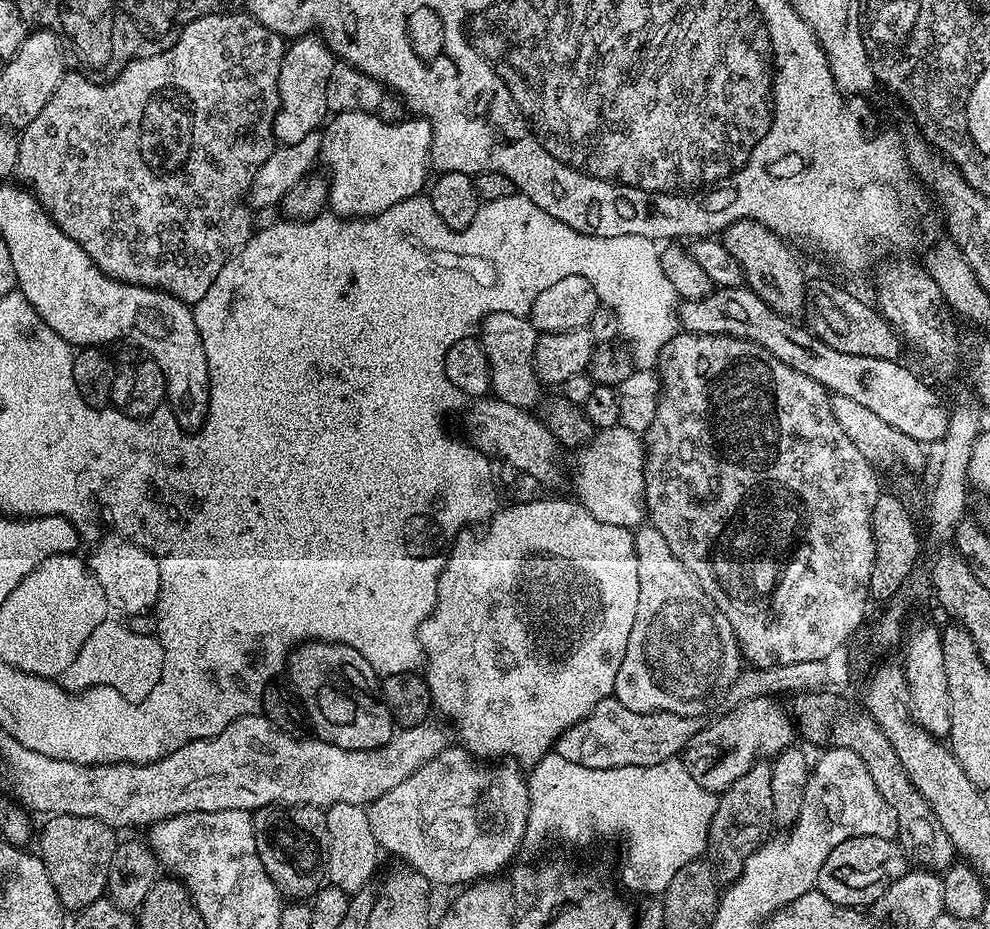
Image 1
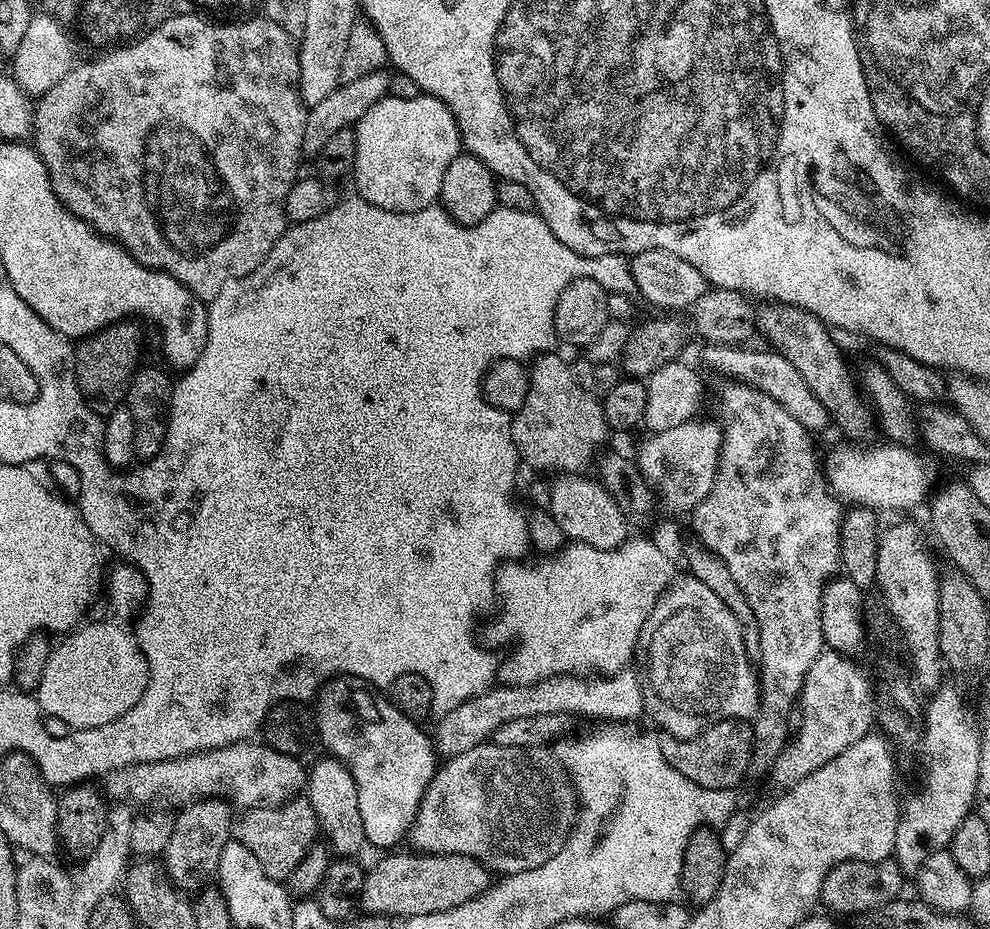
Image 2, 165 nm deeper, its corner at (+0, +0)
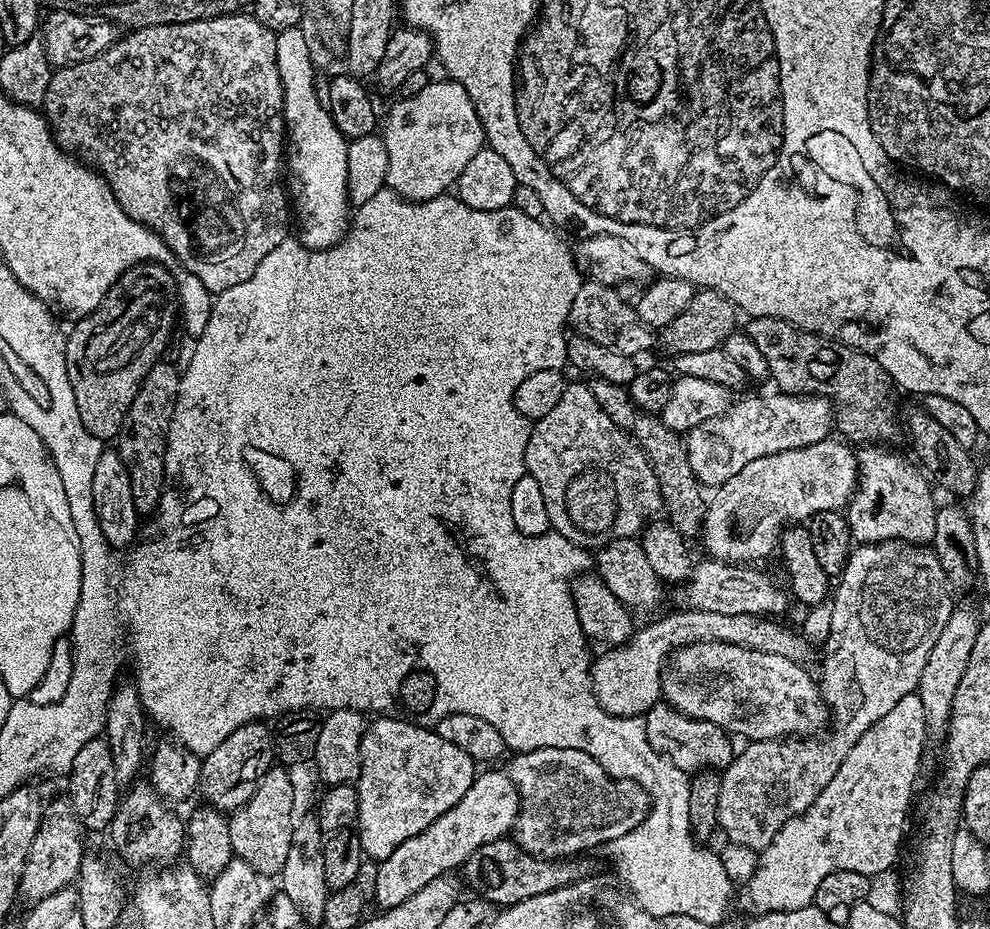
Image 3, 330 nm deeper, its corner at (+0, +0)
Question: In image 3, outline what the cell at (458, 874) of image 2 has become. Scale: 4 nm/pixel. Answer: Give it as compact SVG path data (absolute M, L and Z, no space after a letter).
M503 838L474 850L462 865L462 880L484 900L496 906L507 906L526 902L526 898L538 898L550 890L565 888L576 884L589 875L588 864L584 858L563 858L561 860L543 860L534 854L526 854L516 844L515 839Z

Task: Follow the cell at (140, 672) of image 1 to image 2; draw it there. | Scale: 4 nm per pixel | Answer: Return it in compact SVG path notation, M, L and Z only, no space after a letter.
M92 622L85 623L78 629L65 635L63 640L57 647L56 645L49 651L46 669L43 670L42 678L39 680L39 686L36 689L36 701L40 706L41 711L56 718L58 721L68 725L73 731L84 731L86 729L101 728L102 725L108 725L110 721L117 720L127 710L133 709L134 706L141 701L142 695L146 692L146 686L149 685L149 664L148 658L144 656L140 650L140 645L137 643L131 631L126 632L122 627L110 622Z

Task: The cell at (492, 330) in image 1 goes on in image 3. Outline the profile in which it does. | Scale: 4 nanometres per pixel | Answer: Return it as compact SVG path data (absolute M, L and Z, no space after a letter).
M565 383L558 406L531 425L524 466L527 475L532 476L542 489L542 498L546 498L546 514L551 531L562 534L562 538L574 542L579 548L599 550L609 543L610 538L627 540L639 537L645 524L659 517L664 507L658 480L654 478L654 470L646 454L628 433L614 426L587 383Z

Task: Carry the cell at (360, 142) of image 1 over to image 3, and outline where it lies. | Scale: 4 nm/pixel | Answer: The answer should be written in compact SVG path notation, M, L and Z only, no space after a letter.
M451 78L433 79L421 93L414 97L397 99L397 104L382 120L382 137L389 155L389 172L387 187L399 194L404 200L429 200L435 196L443 196L455 185L456 180L466 170L470 158L485 147L484 127L478 118L478 110L474 110L474 102L470 94L461 84Z

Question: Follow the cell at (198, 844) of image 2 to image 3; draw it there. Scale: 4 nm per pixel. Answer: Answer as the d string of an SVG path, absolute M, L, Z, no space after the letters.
M257 722L240 726L225 738L210 754L206 754L200 762L199 795L204 795L203 803L214 807L223 814L236 812L248 802L254 790L258 790L260 779L273 767L273 757L277 755L272 742L272 728L267 723Z

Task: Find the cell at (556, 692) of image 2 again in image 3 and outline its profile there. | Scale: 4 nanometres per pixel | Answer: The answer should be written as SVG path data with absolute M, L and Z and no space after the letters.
M684 608L680 612L672 612L669 616L664 616L661 620L656 620L653 624L648 624L644 629L633 631L632 639L625 644L618 644L609 647L607 650L595 657L592 661L592 692L596 696L596 705L604 712L609 712L615 716L639 716L643 717L645 712L649 712L653 706L661 703L662 692L659 687L648 688L652 680L648 675L656 672L660 668L660 663L669 659L670 653L678 648L685 648L687 644L697 644L713 640L714 642L726 642L727 644L741 644L750 650L762 650L766 654L779 654L782 658L803 661L804 655L810 652L810 647L803 640L799 631L791 632L788 628L783 628L780 624L775 624L775 619L766 616L755 616L754 614L714 614L713 612L703 612L697 608Z

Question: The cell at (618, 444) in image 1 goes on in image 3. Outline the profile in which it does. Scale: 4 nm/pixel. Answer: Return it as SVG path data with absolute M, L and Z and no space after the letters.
M779 390L773 393L773 396L748 396L745 400L737 399L718 418L710 418L710 422L702 422L687 432L688 461L701 485L719 486L734 478L734 474L738 474L742 466L754 462L754 458L766 458L782 450L796 450L802 446L810 446L833 435L834 409L832 403L824 396L811 394L789 396L788 393Z

